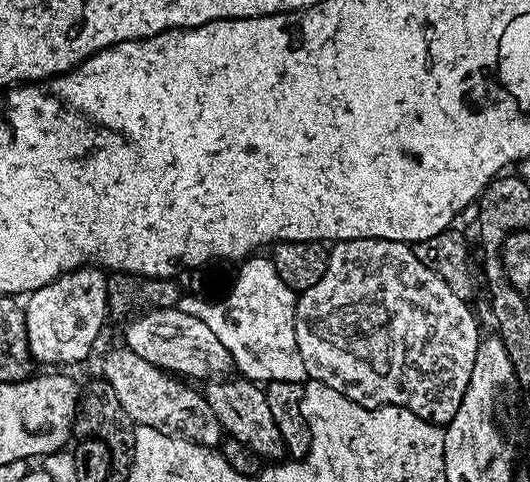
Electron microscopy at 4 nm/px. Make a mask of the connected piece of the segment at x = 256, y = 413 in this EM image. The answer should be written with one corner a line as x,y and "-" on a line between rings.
222,377
210,382
203,394
219,425
232,438
255,449
255,453
265,461
277,461
286,454
283,437
279,437
279,425
275,425
275,417
271,417
271,409
267,406
264,390
253,380
244,377

